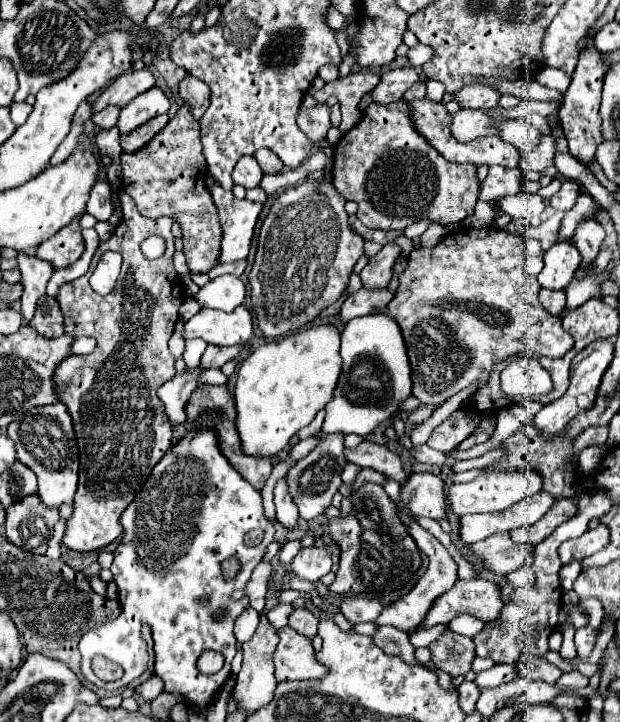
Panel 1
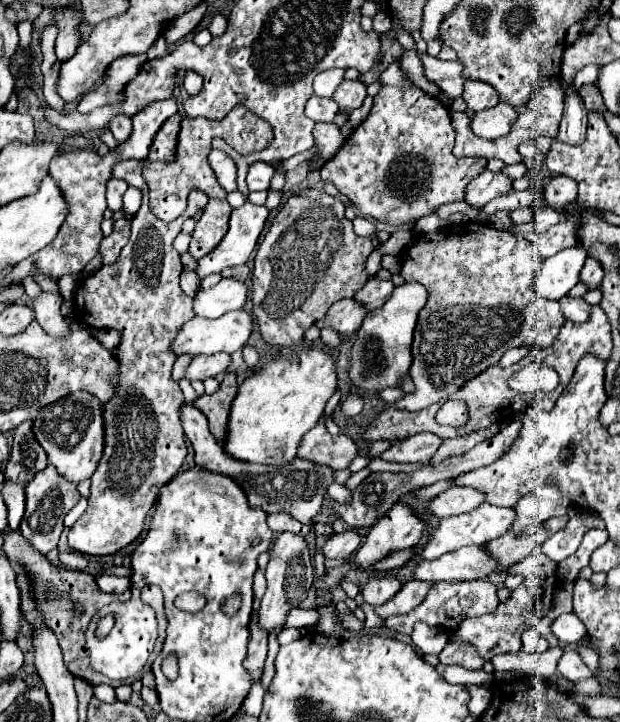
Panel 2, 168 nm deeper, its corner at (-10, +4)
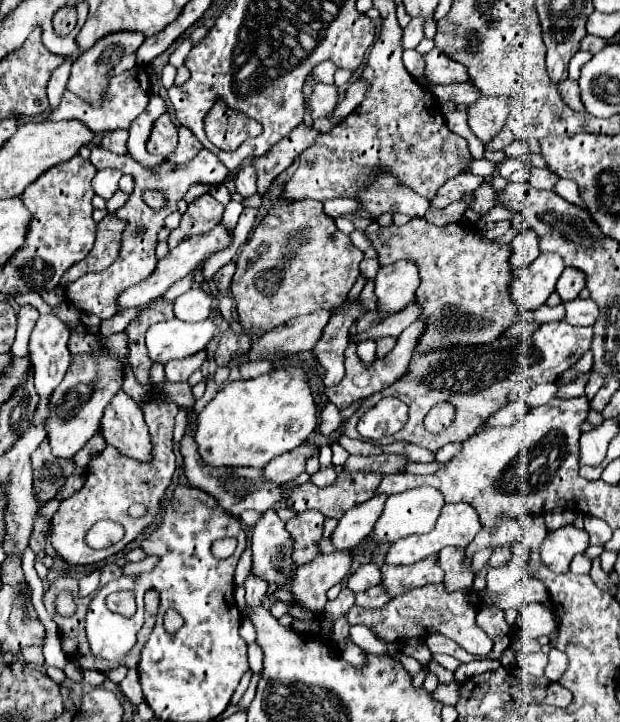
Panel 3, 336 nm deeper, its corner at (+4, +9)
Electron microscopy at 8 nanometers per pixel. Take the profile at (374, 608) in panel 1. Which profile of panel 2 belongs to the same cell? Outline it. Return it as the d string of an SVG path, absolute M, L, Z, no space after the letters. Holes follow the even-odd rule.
M385 575L385 577L375 577L375 579L367 581L363 585L361 593L369 605L377 607L377 605L383 605L385 601L389 601L399 589L401 589L401 583L393 575Z

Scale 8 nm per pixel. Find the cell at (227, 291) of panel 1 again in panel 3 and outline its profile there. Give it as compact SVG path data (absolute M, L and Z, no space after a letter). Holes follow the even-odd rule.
M191 288L175 300L175 316L185 322L199 322L211 316L213 296L203 288Z

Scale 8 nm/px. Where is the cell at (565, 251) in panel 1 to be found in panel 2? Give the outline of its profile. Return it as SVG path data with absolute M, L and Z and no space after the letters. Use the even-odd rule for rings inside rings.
M581 247L563 249L557 255L543 261L535 275L535 293L549 301L559 301L579 283L579 271L587 259L587 251Z

